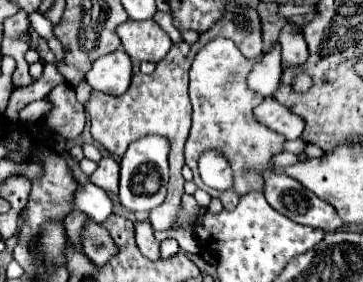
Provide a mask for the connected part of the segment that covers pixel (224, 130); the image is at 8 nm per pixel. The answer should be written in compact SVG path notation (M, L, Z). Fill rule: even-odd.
M214 37L212 41L208 41L194 57L192 69L190 69L190 101L194 107L194 115L192 115L192 129L186 141L186 165L194 171L194 183L204 189L206 193L210 193L212 197L220 199L226 211L232 211L238 205L240 195L248 193L248 191L264 191L264 177L262 171L274 171L272 167L272 157L284 151L284 143L286 139L280 133L274 133L272 129L268 129L266 125L258 123L252 109L262 103L262 95L254 93L252 89L248 89L246 85L246 77L252 71L252 67L262 59L262 55L258 59L246 59L236 45L226 39L226 37ZM206 149L222 149L222 153L228 157L228 161L232 163L232 171L234 171L234 189L232 191L216 191L210 189L208 185L204 185L200 181L200 173L198 173L198 159L202 155L202 151Z

